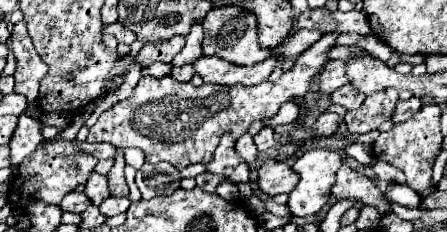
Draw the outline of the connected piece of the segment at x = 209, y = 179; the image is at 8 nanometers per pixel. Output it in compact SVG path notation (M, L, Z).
M208 172L196 176L198 186L202 186L206 192L214 192L218 188L218 184L222 184L224 180L228 180L228 178L226 176L214 176L214 174L208 174Z

